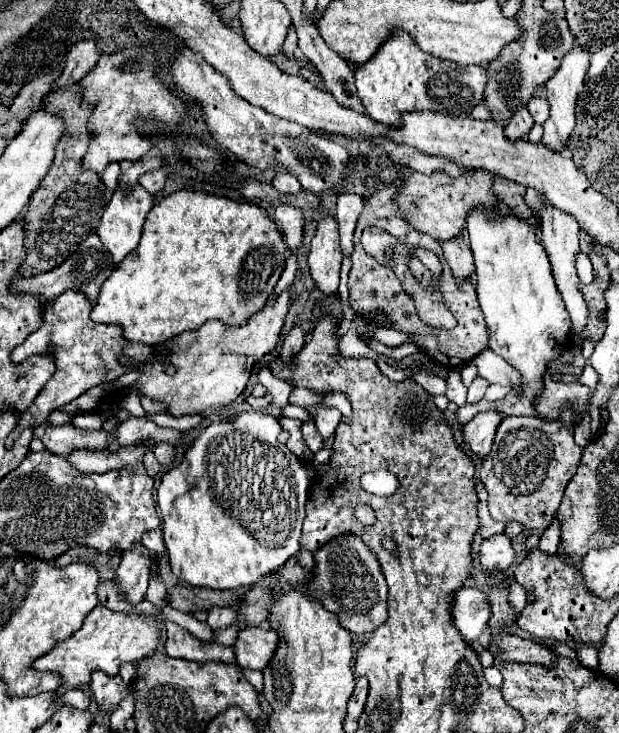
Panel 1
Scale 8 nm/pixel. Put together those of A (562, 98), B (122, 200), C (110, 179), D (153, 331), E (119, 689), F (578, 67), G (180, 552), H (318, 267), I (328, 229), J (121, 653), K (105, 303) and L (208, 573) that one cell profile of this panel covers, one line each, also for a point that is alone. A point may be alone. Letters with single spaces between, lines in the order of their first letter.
A F
B
C
D K
E
G L
H I
J

